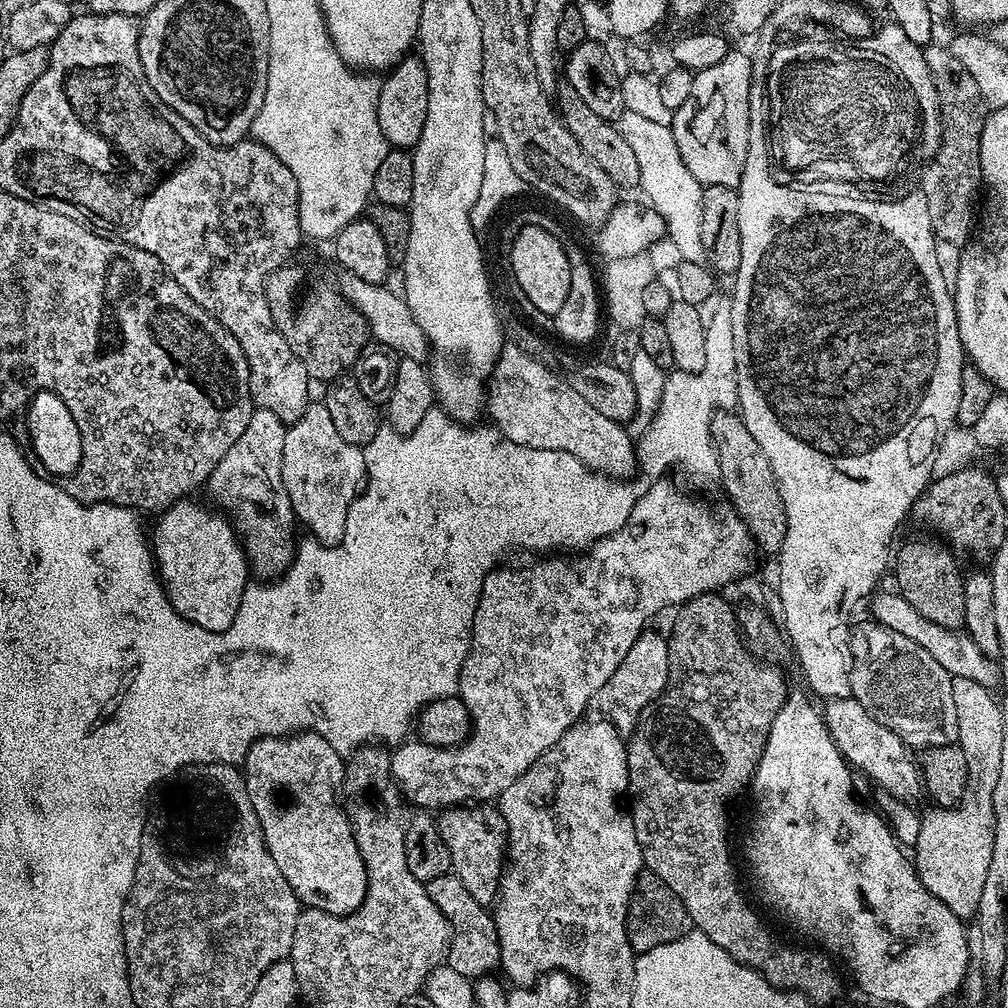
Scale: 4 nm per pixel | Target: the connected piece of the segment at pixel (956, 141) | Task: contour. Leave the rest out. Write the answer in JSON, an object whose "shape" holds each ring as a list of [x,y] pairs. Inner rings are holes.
{"shape":[[[933,42],[924,48],[926,66],[932,75],[936,99],[944,114],[940,118],[942,146],[938,149],[938,159],[928,168],[927,175],[924,176],[924,188],[927,189],[924,197],[928,199],[928,209],[930,210],[930,226],[936,231],[937,240],[950,242],[963,246],[972,239],[974,229],[978,224],[978,204],[976,199],[981,199],[982,185],[982,162],[980,161],[980,143],[982,142],[982,126],[986,115],[986,105],[982,94],[978,90],[978,82],[974,82],[974,77],[970,75],[970,70],[954,58],[951,47],[943,48],[939,42]]]}

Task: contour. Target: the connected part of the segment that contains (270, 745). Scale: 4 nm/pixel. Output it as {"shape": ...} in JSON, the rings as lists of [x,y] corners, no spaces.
{"shape":[[[294,732],[287,736],[264,736],[256,740],[242,765],[254,814],[258,814],[270,858],[274,858],[278,870],[282,870],[282,878],[290,882],[301,905],[335,916],[345,916],[358,910],[368,893],[366,866],[340,797],[344,787],[345,763],[345,757],[339,756],[326,738],[316,732]]]}

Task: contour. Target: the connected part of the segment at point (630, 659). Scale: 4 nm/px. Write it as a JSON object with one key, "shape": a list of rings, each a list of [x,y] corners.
{"shape":[[[645,630],[640,633],[634,646],[630,646],[630,654],[622,658],[618,670],[610,674],[610,682],[602,686],[596,695],[594,708],[599,715],[609,720],[622,734],[630,734],[636,728],[644,707],[654,702],[668,687],[668,642],[663,635]]]}

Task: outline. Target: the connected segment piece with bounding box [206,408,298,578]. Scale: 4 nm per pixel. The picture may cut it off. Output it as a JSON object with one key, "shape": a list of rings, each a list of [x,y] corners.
{"shape":[[[256,408],[250,418],[250,426],[242,430],[238,442],[226,450],[222,462],[214,466],[206,485],[206,492],[216,499],[215,507],[223,510],[234,521],[237,533],[242,534],[242,543],[253,573],[260,578],[275,578],[288,571],[298,547],[298,521],[296,512],[290,502],[290,494],[286,494],[286,486],[282,486],[282,442],[286,442],[288,429],[278,418],[278,414],[270,414],[270,410]]]}

